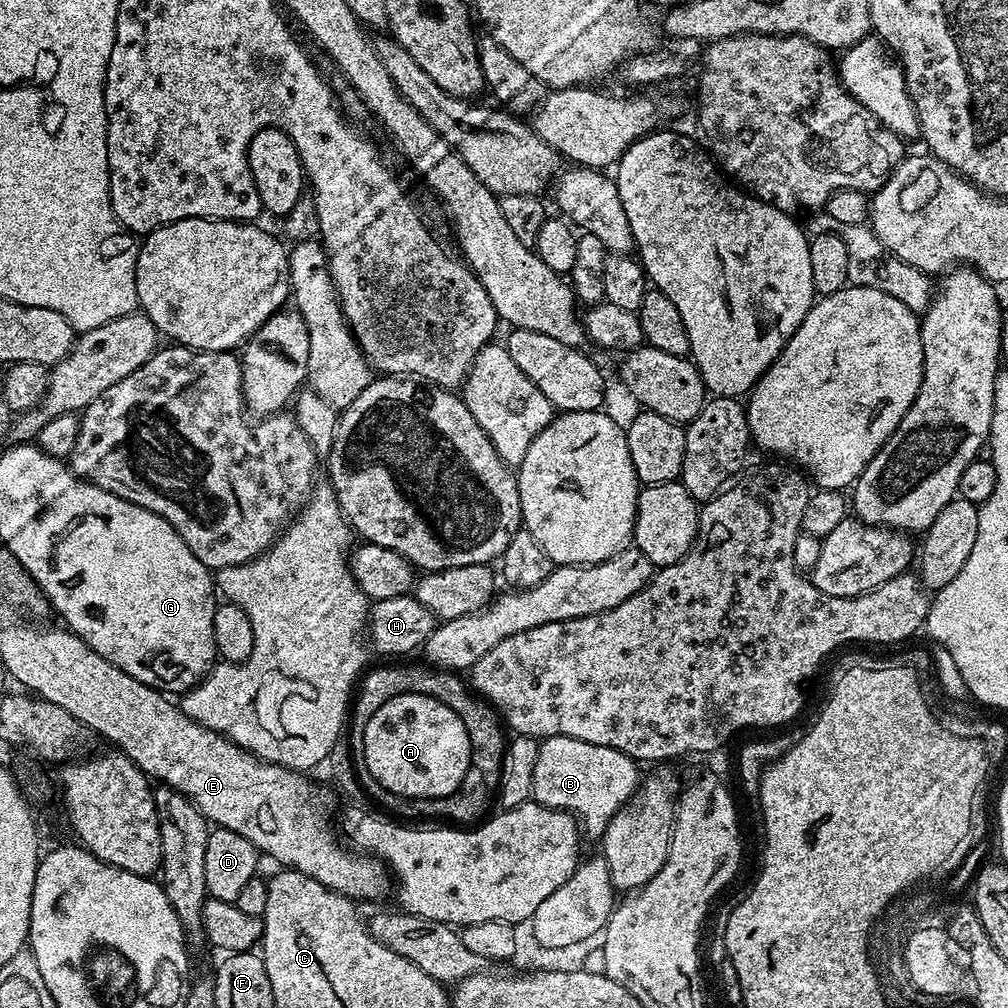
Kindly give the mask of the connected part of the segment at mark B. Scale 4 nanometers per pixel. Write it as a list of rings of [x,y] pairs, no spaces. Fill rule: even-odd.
[[[545,736],[539,741],[539,746],[531,799],[547,808],[572,813],[583,835],[599,841],[610,820],[636,795],[642,779],[641,765],[622,754],[622,750],[594,746],[578,738]]]

